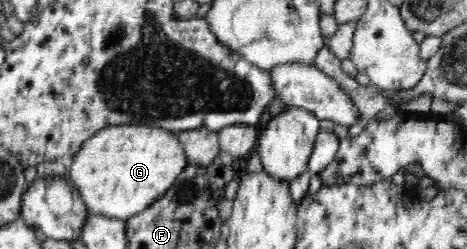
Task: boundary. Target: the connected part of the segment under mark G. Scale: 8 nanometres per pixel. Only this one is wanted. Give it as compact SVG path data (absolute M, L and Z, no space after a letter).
M112 125L100 130L100 133L94 134L83 143L81 150L72 158L67 178L76 186L91 214L128 221L128 218L144 212L170 191L187 166L185 149L178 139L177 132L150 125Z

